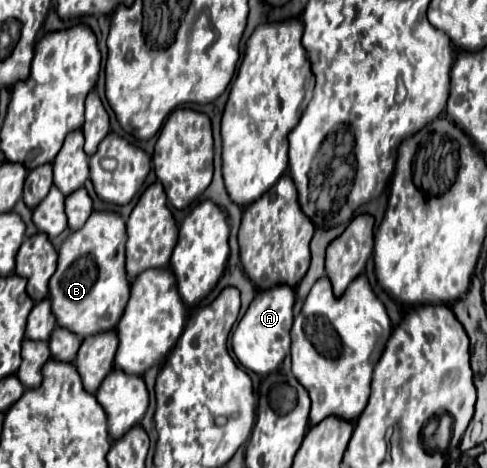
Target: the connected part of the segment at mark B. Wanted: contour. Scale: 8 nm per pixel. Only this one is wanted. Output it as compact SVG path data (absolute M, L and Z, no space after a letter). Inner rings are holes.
M92 212L86 224L72 232L60 252L58 270L50 278L52 312L58 326L88 338L96 332L114 330L130 298L130 282L124 270L126 224L116 212Z

